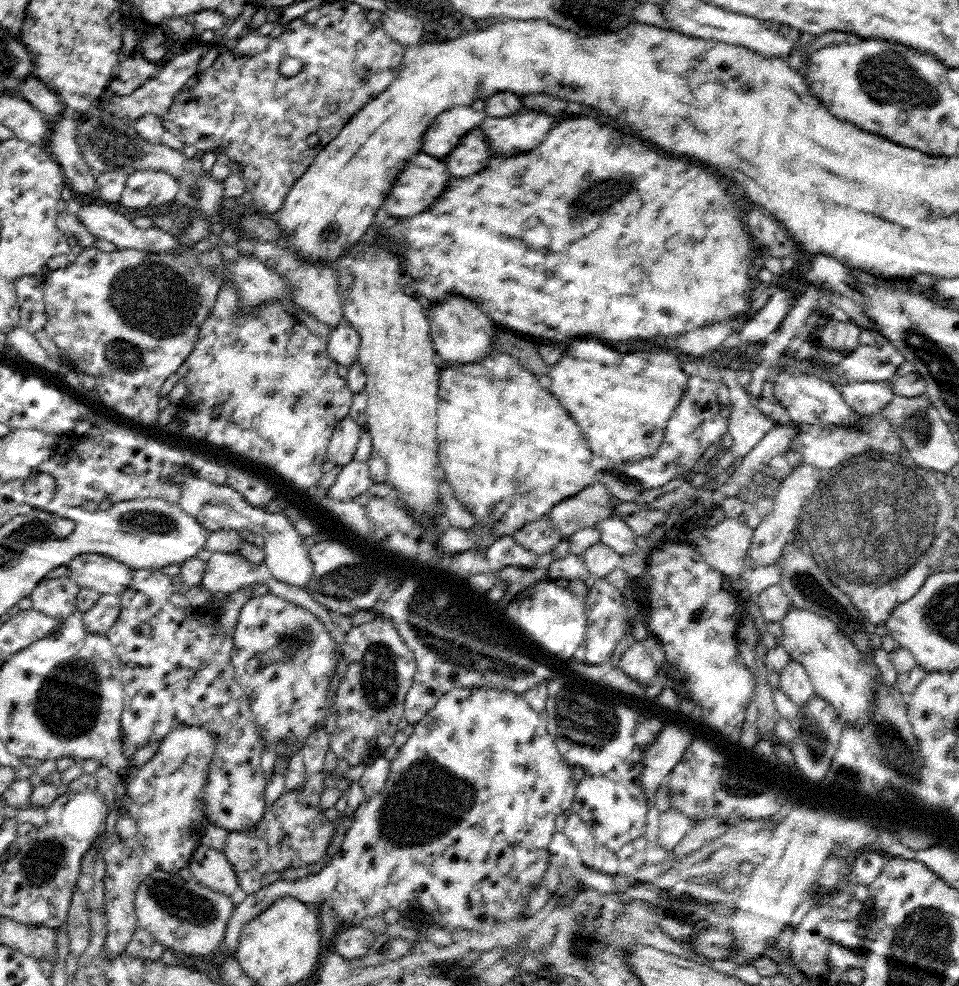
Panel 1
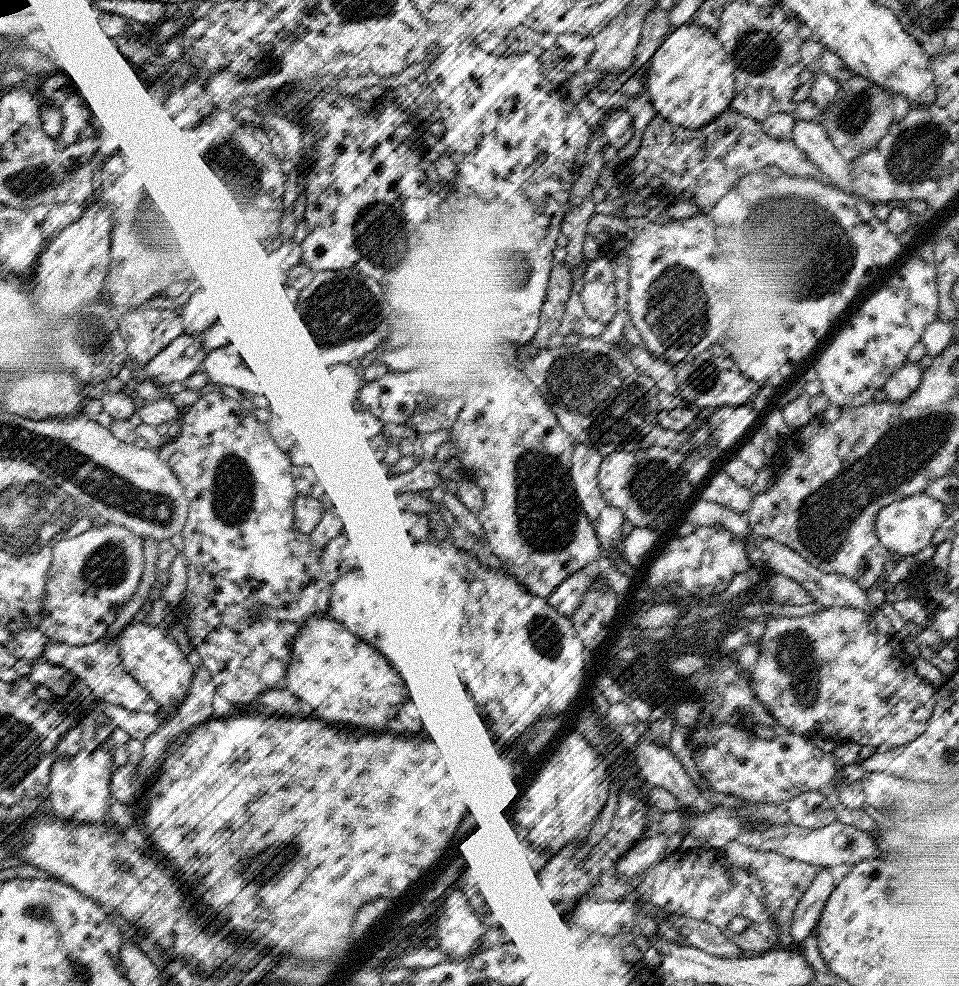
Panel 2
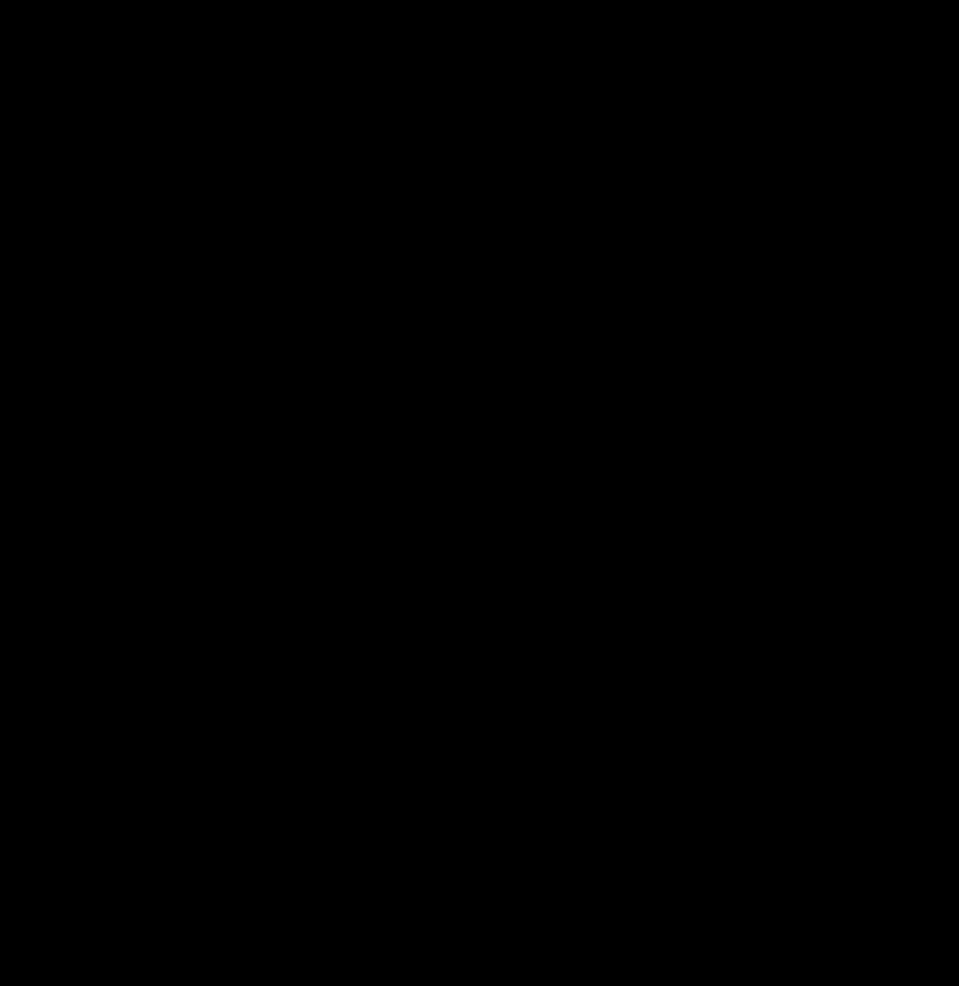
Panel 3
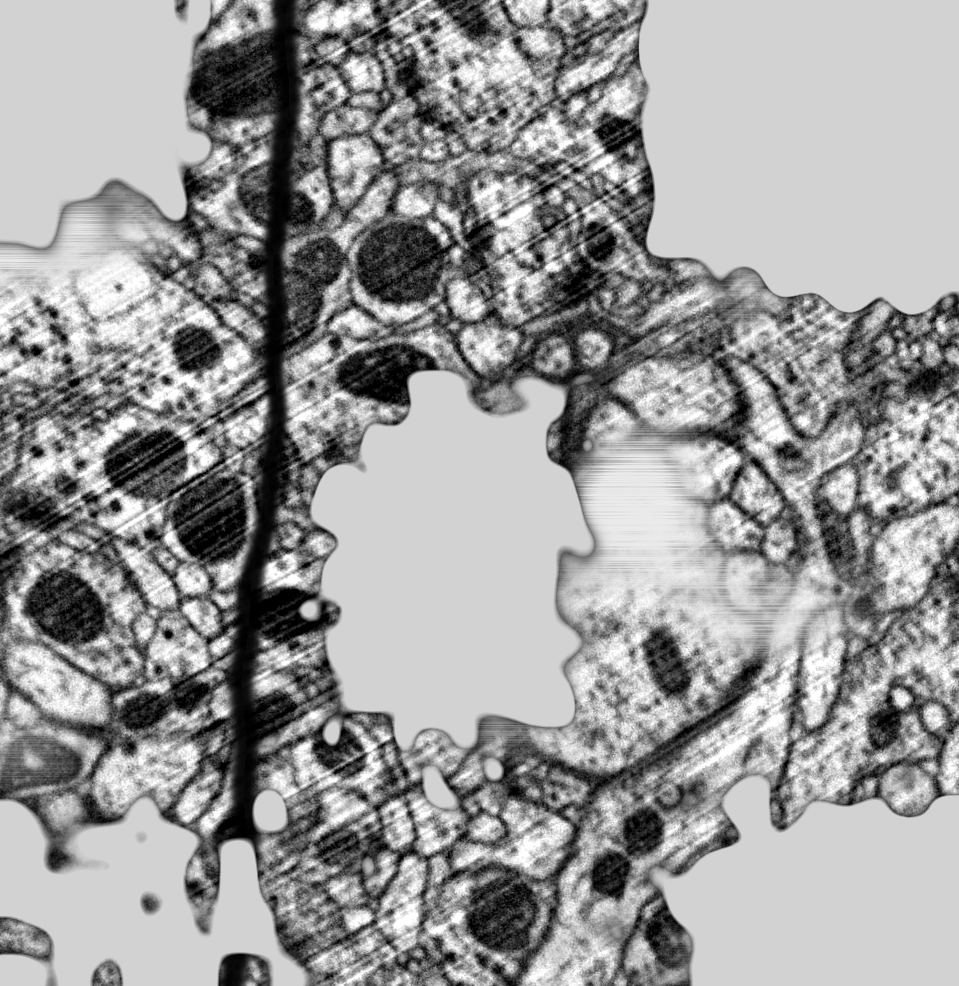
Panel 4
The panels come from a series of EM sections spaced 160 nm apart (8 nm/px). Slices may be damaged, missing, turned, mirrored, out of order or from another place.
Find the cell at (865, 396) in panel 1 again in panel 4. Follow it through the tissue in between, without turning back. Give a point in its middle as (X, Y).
(381, 871)

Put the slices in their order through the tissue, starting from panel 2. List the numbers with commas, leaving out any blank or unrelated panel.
2, 4, 1

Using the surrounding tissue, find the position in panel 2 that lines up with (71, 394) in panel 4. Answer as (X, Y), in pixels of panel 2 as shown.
(434, 155)

